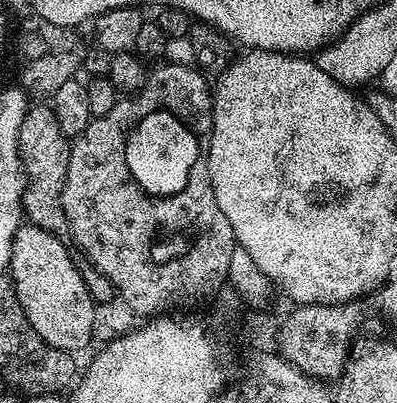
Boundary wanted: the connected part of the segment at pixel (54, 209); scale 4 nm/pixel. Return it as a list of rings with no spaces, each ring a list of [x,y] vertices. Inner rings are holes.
[[[30,105],[19,128],[21,164],[27,179],[22,198],[23,214],[32,225],[62,240],[70,237],[67,216],[63,212],[63,184],[67,180],[70,145],[70,139],[66,138],[63,128],[59,128],[59,120],[55,120],[52,105]]]

